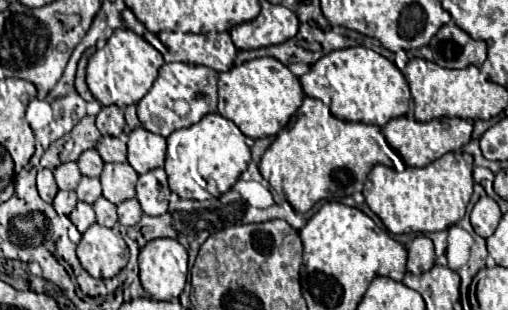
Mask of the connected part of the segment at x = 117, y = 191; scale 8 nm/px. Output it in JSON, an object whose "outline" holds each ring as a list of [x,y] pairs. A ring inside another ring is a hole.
{"outline":[[[128,162],[106,164],[104,172],[100,176],[102,190],[104,190],[102,196],[118,206],[128,198],[134,198],[136,180],[138,180],[138,174],[134,172],[134,168]]]}

